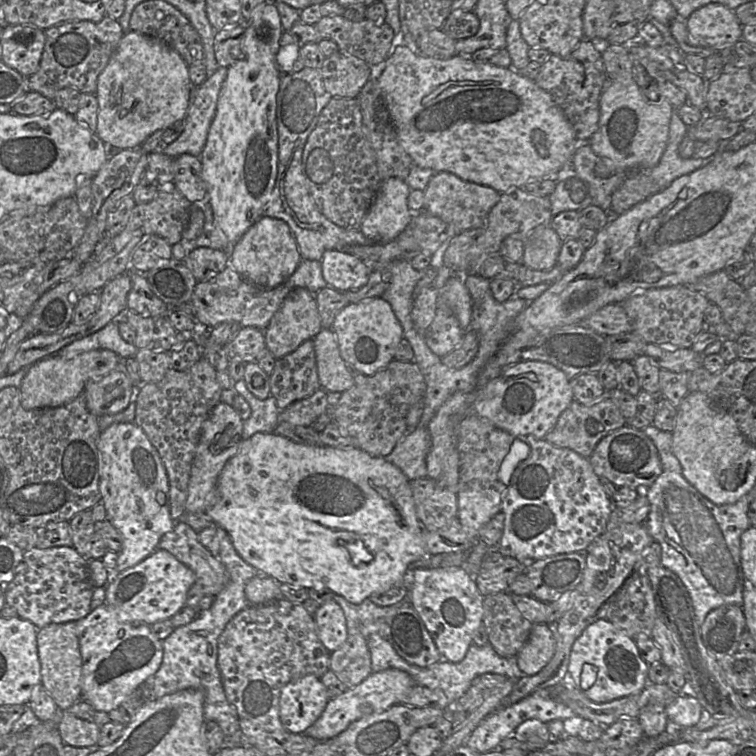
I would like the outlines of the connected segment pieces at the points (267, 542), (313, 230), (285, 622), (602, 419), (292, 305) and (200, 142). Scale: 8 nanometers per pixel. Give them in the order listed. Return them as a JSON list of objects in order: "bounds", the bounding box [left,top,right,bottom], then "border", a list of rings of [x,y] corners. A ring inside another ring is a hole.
[{"bounds":[206,432,426,604],"border":[[[257,432],[242,440],[238,451],[226,462],[216,484],[214,502],[206,514],[230,536],[240,557],[252,567],[275,578],[280,583],[294,587],[329,590],[343,596],[348,602],[359,604],[373,594],[384,592],[394,585],[402,584],[408,566],[426,555],[423,527],[417,517],[410,480],[393,463],[382,456],[373,456],[361,448],[333,447],[325,445],[305,445],[274,432]],[[360,538],[365,548],[373,554],[373,560],[366,565],[354,565],[349,551],[338,543],[338,539]]]},{"bounds":[263,67,374,260],"border":[[[305,67],[300,72],[285,73],[280,78],[276,107],[277,176],[263,216],[281,219],[289,225],[302,259],[321,260],[323,253],[327,250],[340,250],[342,247],[374,243],[360,229],[344,229],[330,221],[317,207],[303,175],[302,155],[306,141],[331,98],[332,95],[324,87],[320,69]]]},{"bounds":[218,598,330,732],"border":[[[283,598],[240,611],[228,622],[218,639],[218,668],[228,702],[240,719],[250,720],[267,732],[285,730],[279,717],[282,687],[307,674],[321,678],[330,668],[330,655],[317,636],[314,618],[302,604]]]},{"bounds":[545,395,626,458],"border":[[[607,395],[592,405],[583,405],[573,400],[560,415],[554,428],[545,436],[545,441],[589,458],[599,441],[609,433],[625,426],[626,421],[616,402]]]},{"bounds":[264,287,323,359],"border":[[[303,287],[293,288],[271,318],[264,336],[266,347],[276,359],[291,353],[304,341],[313,339],[323,329],[315,294]]]},{"bounds":[163,67,227,158],"border":[[[219,67],[196,88],[194,99],[185,116],[183,131],[174,142],[163,149],[163,154],[171,158],[182,154],[200,156],[216,112],[219,92],[226,75],[227,67]]]}]

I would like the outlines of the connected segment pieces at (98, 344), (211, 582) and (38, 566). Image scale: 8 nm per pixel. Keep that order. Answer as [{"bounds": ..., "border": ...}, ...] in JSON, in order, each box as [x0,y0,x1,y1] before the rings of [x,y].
[{"bounds":[54,319,137,358],"border":[[[118,319],[110,321],[102,329],[82,339],[73,341],[54,355],[73,358],[76,355],[91,350],[108,349],[115,352],[121,358],[134,357],[137,348],[121,337],[118,329],[118,322]]]},{"bounds":[158,522,229,596],"border":[[[184,522],[175,523],[173,529],[161,537],[158,549],[169,552],[190,568],[204,595],[216,596],[229,581],[225,566],[200,544],[198,532]]]},{"bounds":[4,547,94,629],"border":[[[34,547],[24,551],[24,556],[13,579],[4,587],[6,605],[17,612],[17,617],[29,620],[41,629],[51,623],[76,622],[91,611],[90,602],[94,586],[91,583],[87,560],[79,555],[73,547]]]}]

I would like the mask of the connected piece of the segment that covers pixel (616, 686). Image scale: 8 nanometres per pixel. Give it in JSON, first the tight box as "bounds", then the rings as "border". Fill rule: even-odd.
{"bounds":[567,620,649,703],"border":[[[597,620],[587,626],[581,635],[575,640],[571,648],[567,673],[573,679],[573,685],[580,690],[588,699],[597,703],[605,703],[614,699],[633,695],[640,692],[648,684],[649,664],[641,659],[635,641],[618,630],[608,620]],[[585,664],[592,664],[597,668],[595,683],[589,688],[581,686],[581,672]]]}

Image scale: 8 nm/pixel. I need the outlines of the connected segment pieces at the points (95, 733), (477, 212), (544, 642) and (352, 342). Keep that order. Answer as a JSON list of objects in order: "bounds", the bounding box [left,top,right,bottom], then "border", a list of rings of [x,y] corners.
[{"bounds":[57,711,100,749],"border":[[[64,711],[59,714],[57,728],[64,744],[92,749],[97,745],[100,727],[93,722]]]},{"bounds":[423,171,501,236],"border":[[[446,171],[436,172],[423,192],[424,210],[446,222],[453,228],[455,236],[466,230],[481,227],[501,197],[501,193],[491,187],[465,181]]]},{"bounds":[517,624,555,676],"border":[[[534,624],[532,631],[517,654],[517,663],[525,676],[539,673],[552,659],[555,652],[553,627]]]},{"bounds":[331,297,403,375],"border":[[[383,297],[348,303],[335,317],[331,326],[345,362],[364,375],[373,375],[393,359],[403,338],[403,328],[391,305]]]}]

